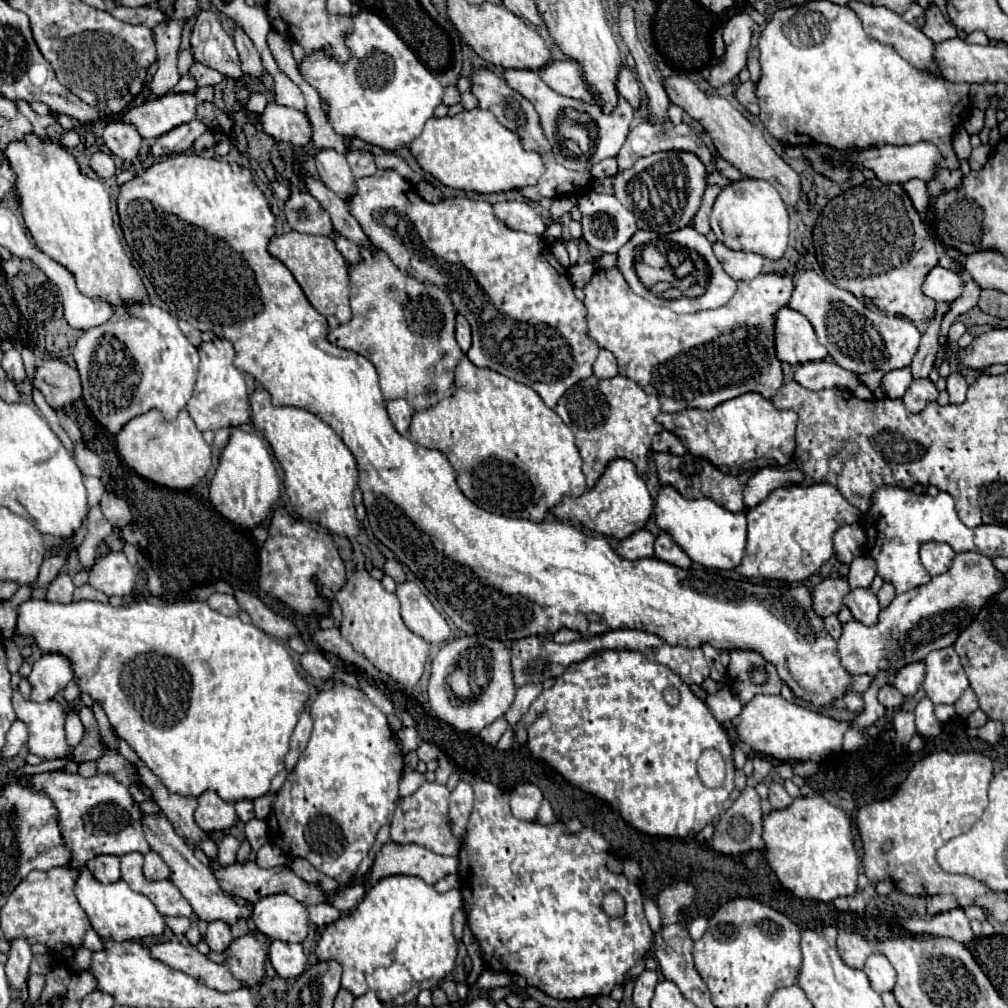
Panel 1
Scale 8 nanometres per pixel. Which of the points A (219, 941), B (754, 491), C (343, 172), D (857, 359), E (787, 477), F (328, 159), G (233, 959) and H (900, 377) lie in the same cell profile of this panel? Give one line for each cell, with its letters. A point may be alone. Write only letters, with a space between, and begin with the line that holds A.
A
B E
C F
D
G
H

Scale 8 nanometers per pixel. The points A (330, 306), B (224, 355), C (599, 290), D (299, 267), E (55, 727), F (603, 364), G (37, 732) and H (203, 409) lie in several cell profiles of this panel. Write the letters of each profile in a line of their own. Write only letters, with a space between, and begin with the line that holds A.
A D
B H
C
E G
F

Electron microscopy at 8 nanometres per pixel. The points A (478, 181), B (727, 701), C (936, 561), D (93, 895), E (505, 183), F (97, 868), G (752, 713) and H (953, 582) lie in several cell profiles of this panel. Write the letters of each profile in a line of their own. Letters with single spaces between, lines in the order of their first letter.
A E
B
C
D
F
G
H

